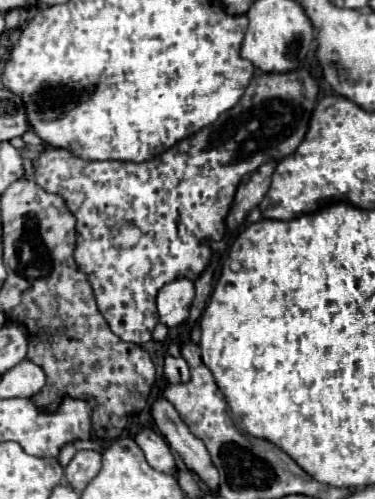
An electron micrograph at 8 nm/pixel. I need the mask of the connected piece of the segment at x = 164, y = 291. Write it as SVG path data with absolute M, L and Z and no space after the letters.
M177 277L163 285L157 295L157 309L161 323L177 327L189 319L189 307L195 299L195 283L187 277Z

